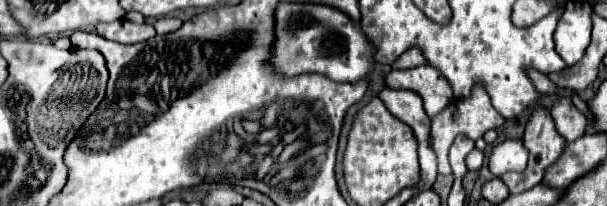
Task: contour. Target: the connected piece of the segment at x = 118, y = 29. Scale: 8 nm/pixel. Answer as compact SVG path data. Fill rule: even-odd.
M118 21L118 23L108 23L108 25L102 25L98 23L96 25L96 31L110 39L110 41L116 41L116 43L140 43L140 41L148 41L156 35L154 27L144 23L144 25L136 25L136 23L130 23L130 21Z

